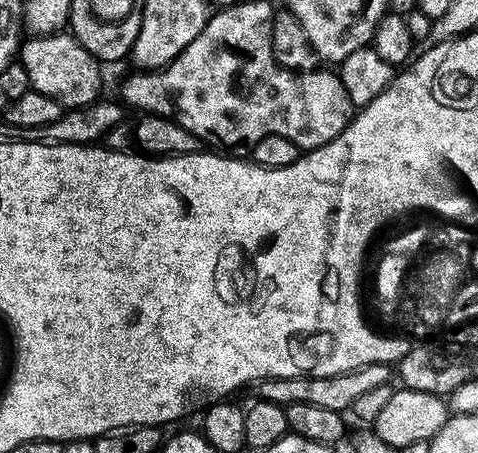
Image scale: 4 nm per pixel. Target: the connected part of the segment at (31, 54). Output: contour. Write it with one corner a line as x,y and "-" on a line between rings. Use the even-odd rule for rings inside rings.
33,35
28,39
25,39
18,49
18,63
26,70
31,91
46,94
46,98
54,98
65,109
87,108
98,99
101,95
101,61
92,56
86,46
78,43
75,36

